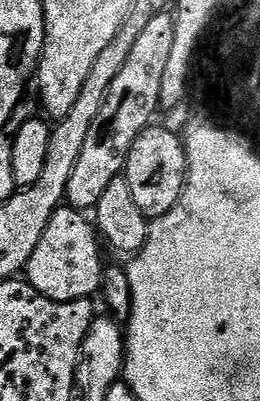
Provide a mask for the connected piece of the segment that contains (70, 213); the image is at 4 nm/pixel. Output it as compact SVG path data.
M56 209L50 215L50 223L46 223L46 231L42 231L42 239L38 239L38 247L34 247L34 255L28 260L27 284L52 302L92 299L95 293L97 296L101 292L106 268L106 260L100 254L102 241L95 224L84 217L87 216L78 209Z

